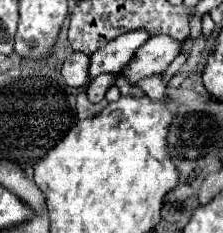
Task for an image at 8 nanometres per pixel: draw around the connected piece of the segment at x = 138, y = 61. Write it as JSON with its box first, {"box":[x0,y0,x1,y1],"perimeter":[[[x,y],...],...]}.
{"box":[121,35,179,85],"perimeter":[[[155,35],[145,41],[127,63],[127,69],[121,73],[131,85],[137,85],[145,77],[161,75],[171,61],[179,55],[179,43],[167,35]]]}

